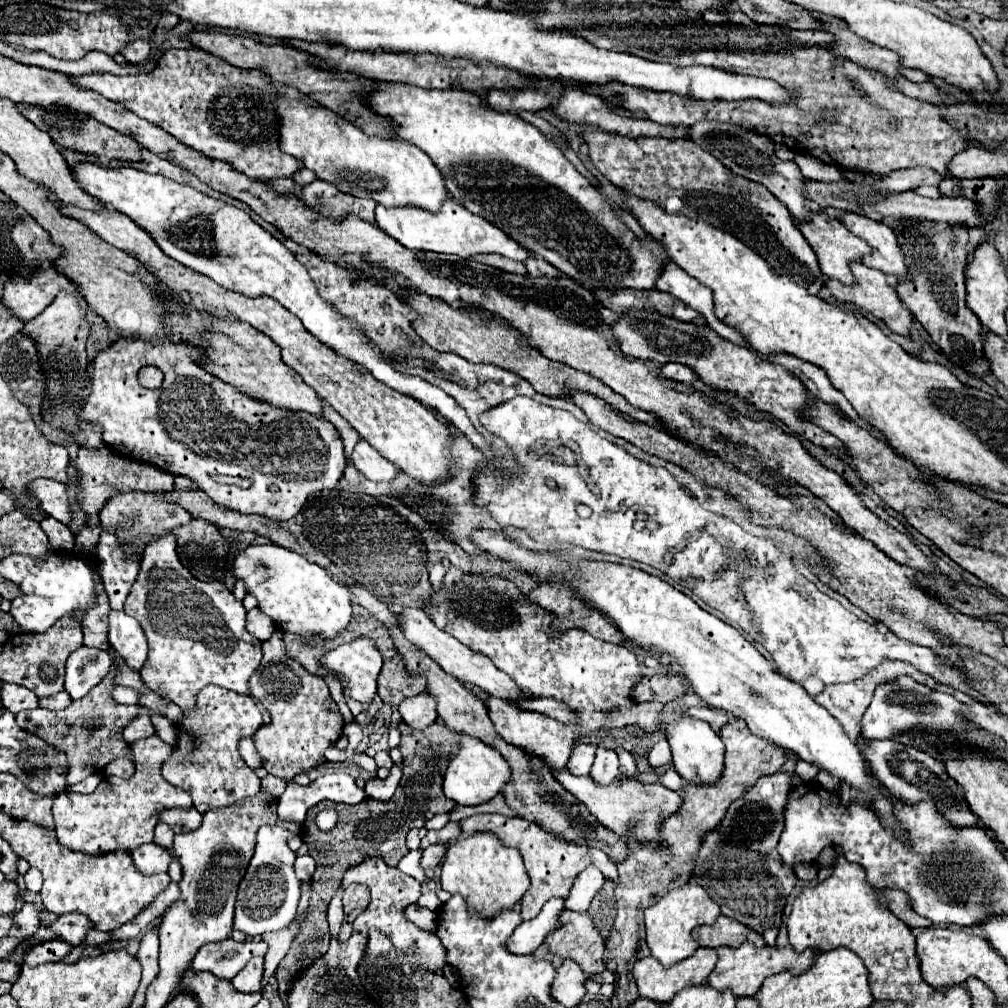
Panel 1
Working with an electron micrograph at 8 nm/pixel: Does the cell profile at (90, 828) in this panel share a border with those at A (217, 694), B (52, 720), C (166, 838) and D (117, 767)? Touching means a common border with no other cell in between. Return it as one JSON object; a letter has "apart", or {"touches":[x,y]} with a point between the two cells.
{"A":{"touches":[171,783]},"B":{"touches":[131,752]},"C":{"touches":[154,830]},"D":{"touches":[123,777]}}

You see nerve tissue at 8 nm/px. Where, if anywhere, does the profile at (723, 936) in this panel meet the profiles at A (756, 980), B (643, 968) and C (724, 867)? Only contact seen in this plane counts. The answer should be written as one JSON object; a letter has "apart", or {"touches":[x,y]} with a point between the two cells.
{"A":{"touches":[740,945]},"B":{"touches":[708,946]},"C":{"touches":[746,925]}}

